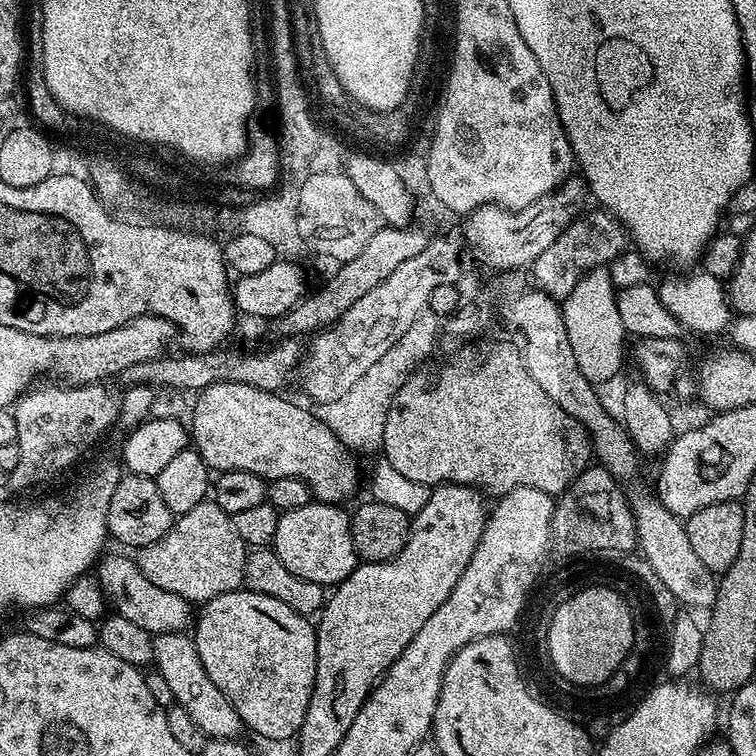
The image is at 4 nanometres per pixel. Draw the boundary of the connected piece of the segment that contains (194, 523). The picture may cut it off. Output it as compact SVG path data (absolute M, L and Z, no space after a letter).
M215 502L199 504L185 516L176 516L174 527L168 533L143 545L139 552L139 568L145 578L162 590L172 591L189 602L207 602L223 592L235 592L244 584L246 546L242 538L238 538L231 516L227 516Z

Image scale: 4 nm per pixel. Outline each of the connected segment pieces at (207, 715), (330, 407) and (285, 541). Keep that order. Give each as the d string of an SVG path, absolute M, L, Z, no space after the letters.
M183 631L162 633L153 635L152 645L155 667L160 667L160 672L164 675L164 684L168 687L169 694L176 699L173 701L178 707L186 710L190 718L194 718L205 737L214 740L236 740L239 732L245 731L244 723L240 721L238 710L234 710L226 694L222 694L222 690L218 690L218 686L210 682L210 674L206 674L206 666L202 666L195 639Z
M429 308L420 311L410 328L386 354L382 354L382 358L378 358L378 361L334 402L316 404L312 410L313 415L327 425L346 446L352 446L352 443L360 440L381 437L392 397L407 381L407 374L415 362L424 359L433 350L440 324L442 318Z
M313 502L298 510L280 513L274 551L287 568L301 579L321 586L339 586L358 563L352 541L349 513L336 504Z

